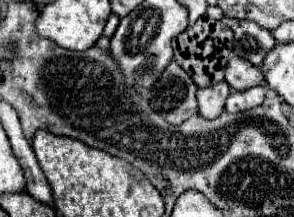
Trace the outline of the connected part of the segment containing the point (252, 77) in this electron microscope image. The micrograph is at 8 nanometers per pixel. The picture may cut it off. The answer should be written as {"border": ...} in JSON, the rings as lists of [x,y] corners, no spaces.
{"border":[[[231,57],[225,67],[225,81],[235,91],[245,91],[249,87],[261,85],[263,79],[265,79],[263,71],[251,63],[247,63],[247,59]]]}

